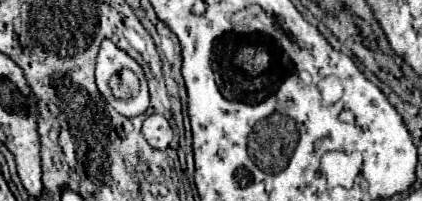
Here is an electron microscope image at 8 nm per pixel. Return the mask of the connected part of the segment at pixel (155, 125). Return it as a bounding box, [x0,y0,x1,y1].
[142,114,172,150]

